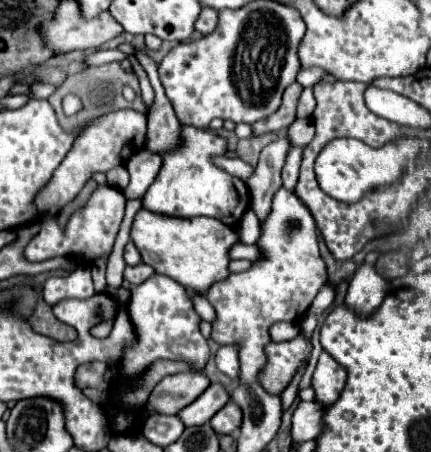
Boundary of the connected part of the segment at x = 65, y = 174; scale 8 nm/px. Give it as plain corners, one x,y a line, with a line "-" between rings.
114,110
110,114
104,114
96,120
92,120
74,140
70,152
62,160
62,164
56,168
50,182
40,188
40,192
34,198
34,206
40,214
56,214
66,202
70,202
84,182
90,178
92,172
108,172
116,166
126,164
130,156
146,148
146,114
138,110

